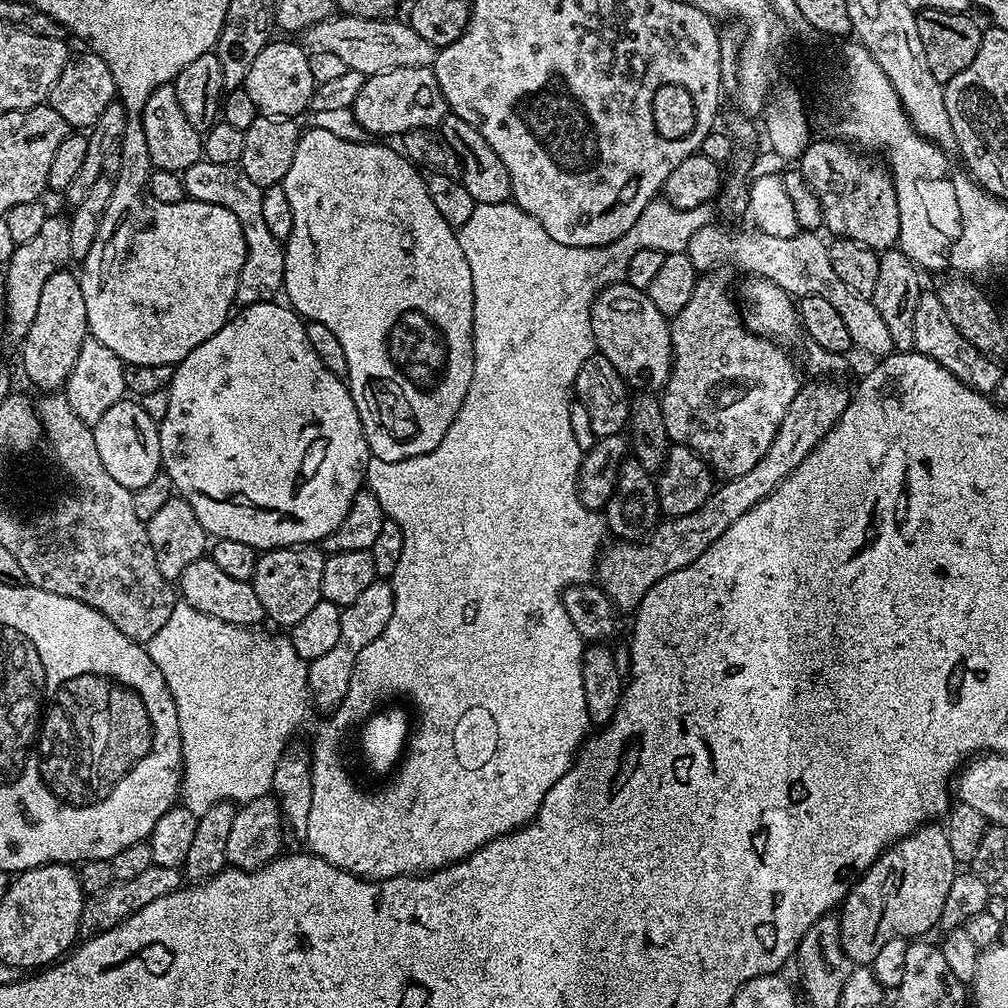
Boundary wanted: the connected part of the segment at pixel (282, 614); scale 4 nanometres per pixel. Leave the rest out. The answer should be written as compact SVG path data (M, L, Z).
M295 544L289 548L270 548L261 551L256 558L256 569L251 578L254 594L258 594L258 602L262 602L265 617L276 624L281 624L281 629L290 630L299 620L306 615L313 606L318 606L322 598L322 566L326 556L316 544Z

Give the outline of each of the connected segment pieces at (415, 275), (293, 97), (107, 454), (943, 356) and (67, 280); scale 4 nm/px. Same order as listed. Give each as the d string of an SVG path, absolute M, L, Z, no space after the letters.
M308 128L306 134L301 135L298 142L298 150L294 150L294 162L290 162L290 170L286 170L286 178L284 179L284 189L286 190L286 198L290 201L290 214L292 215L292 229L290 230L290 238L284 244L284 287L283 295L286 297L287 303L292 311L296 312L305 321L313 320L314 322L322 322L322 326L330 326L334 338L338 338L338 342L342 345L342 354L346 354L346 366L348 367L348 375L346 383L352 397L354 398L354 406L358 406L358 414L362 418L362 430L366 434L366 442L368 443L369 453L377 460L385 460L386 462L398 462L405 460L411 456L418 454L426 454L430 450L434 450L434 446L438 446L438 442L442 442L442 438L446 434L446 430L450 430L450 422L454 422L454 418L458 414L458 410L462 406L462 402L466 398L466 390L470 390L470 378L472 377L472 359L474 358L474 350L472 349L472 315L474 314L474 282L470 278L470 262L466 262L466 254L462 254L462 246L457 229L452 228L446 218L442 218L442 214L438 214L438 209L434 206L434 202L430 202L430 194L426 194L426 186L424 185L424 176L421 169L413 164L407 156L401 154L395 147L387 148L387 143L372 142L376 144L368 144L369 142L350 142L349 140L339 140L333 136L325 136L321 128Z
M273 39L254 58L242 87L250 94L259 115L296 118L311 105L317 82L310 72L309 53L299 43L291 44L291 39L280 39L284 40Z
M125 398L114 402L106 414L92 428L94 446L98 446L98 458L102 458L102 466L115 478L121 486L133 490L146 486L146 482L154 479L154 474L162 470L160 463L160 429L158 422L142 410L139 402Z
M921 291L918 298L918 306L914 306L914 342L915 351L926 354L926 358L934 358L950 374L958 377L963 384L970 386L975 392L992 394L992 391L1000 384L1004 372L999 368L997 361L987 356L982 350L978 350L958 334L954 322L950 322L950 314L946 314L946 306L937 298L935 291Z
M61 270L46 278L34 322L30 322L30 330L19 345L29 382L41 388L39 391L44 394L56 394L63 389L70 378L70 370L74 370L74 362L78 362L78 350L82 350L82 342L90 336L82 286L77 273L68 271Z

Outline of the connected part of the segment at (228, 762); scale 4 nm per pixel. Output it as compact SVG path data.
M180 602L170 614L170 618L166 618L162 630L158 630L158 634L154 634L154 638L150 638L150 642L146 646L154 666L158 666L158 670L162 670L162 678L166 678L166 686L170 690L170 694L174 698L174 706L178 710L178 730L182 738L182 758L184 759L184 771L180 777L180 796L183 807L191 810L197 818L206 814L206 810L210 810L212 804L235 802L237 805L243 806L249 800L257 800L259 796L269 795L276 763L284 755L285 748L289 747L291 740L288 739L295 734L296 727L303 722L304 715L307 714L308 708L310 709L309 661L303 660L297 654L287 635L271 636L268 632L259 632L260 630L256 626L241 626L222 622L222 618L202 614L202 610L194 610L194 606Z

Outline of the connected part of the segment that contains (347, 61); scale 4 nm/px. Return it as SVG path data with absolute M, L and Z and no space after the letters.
M333 14L328 20L323 20L305 29L302 32L302 44L305 49L313 53L332 52L340 58L348 70L360 72L364 77L377 76L386 70L399 68L426 68L433 63L434 49L426 38L421 38L407 22L400 18L391 20L367 20L354 18L343 14Z

